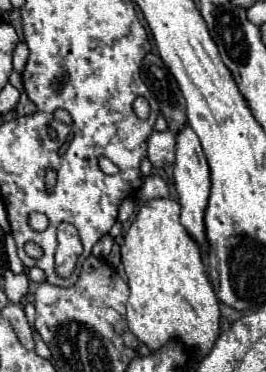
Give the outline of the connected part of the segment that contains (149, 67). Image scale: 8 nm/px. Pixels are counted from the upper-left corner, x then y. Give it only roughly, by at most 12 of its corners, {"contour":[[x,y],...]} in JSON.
{"contour":[[159,54],[141,64],[141,78],[155,96],[173,134],[187,124],[185,98]]}

